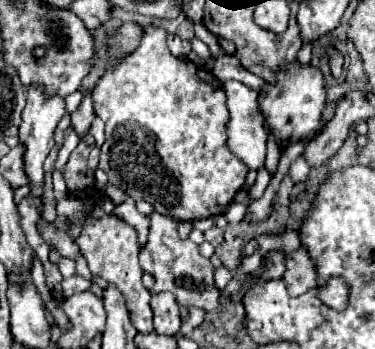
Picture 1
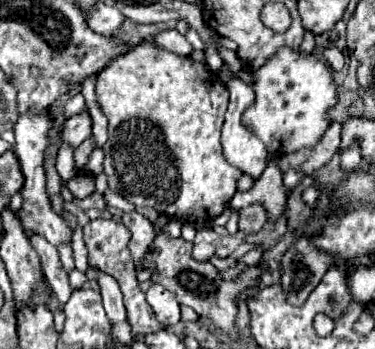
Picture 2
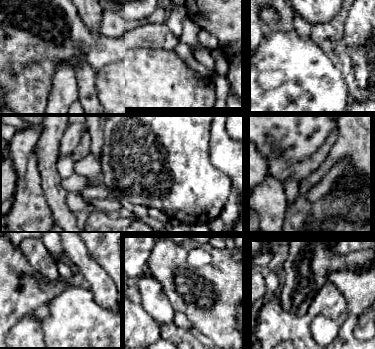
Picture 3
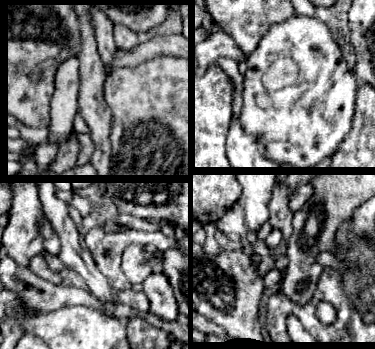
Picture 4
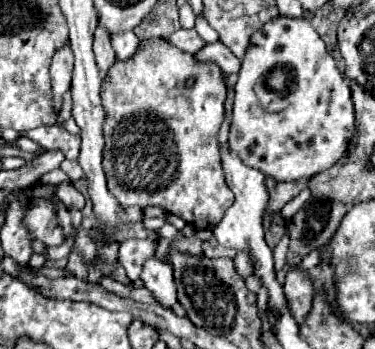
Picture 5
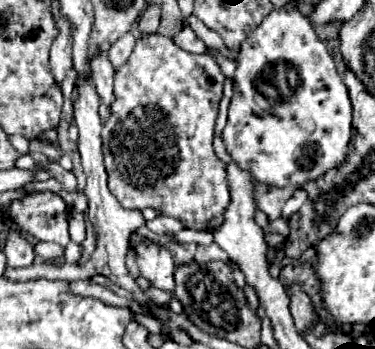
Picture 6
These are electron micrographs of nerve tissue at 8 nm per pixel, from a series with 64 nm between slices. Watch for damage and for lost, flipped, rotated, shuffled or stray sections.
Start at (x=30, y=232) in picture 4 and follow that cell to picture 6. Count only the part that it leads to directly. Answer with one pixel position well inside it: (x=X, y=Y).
(x=19, y=254)

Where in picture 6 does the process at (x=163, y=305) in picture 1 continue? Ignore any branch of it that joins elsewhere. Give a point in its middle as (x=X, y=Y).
(x=155, y=262)

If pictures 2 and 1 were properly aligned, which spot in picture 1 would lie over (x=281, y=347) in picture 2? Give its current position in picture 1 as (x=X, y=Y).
(x=280, y=344)

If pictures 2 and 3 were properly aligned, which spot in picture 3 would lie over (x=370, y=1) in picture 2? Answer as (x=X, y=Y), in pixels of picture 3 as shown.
(x=370, y=0)

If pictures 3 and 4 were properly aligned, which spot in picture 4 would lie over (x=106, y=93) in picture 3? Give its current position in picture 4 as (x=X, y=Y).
(x=113, y=99)

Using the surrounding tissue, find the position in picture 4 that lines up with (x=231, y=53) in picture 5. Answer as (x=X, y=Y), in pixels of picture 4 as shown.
(x=236, y=47)

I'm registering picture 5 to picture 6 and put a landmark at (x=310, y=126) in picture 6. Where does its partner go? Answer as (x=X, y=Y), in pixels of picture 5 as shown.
(x=315, y=127)

